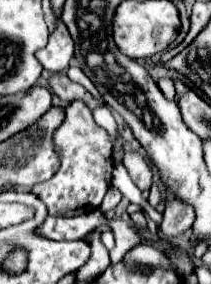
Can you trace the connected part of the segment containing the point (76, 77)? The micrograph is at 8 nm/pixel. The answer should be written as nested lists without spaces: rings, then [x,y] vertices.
[[[71,65],[69,69],[67,69],[67,77],[71,79],[71,81],[75,81],[75,83],[79,83],[79,85],[83,85],[91,95],[95,95],[95,97],[99,97],[99,91],[93,87],[93,81],[77,67],[77,65]]]

